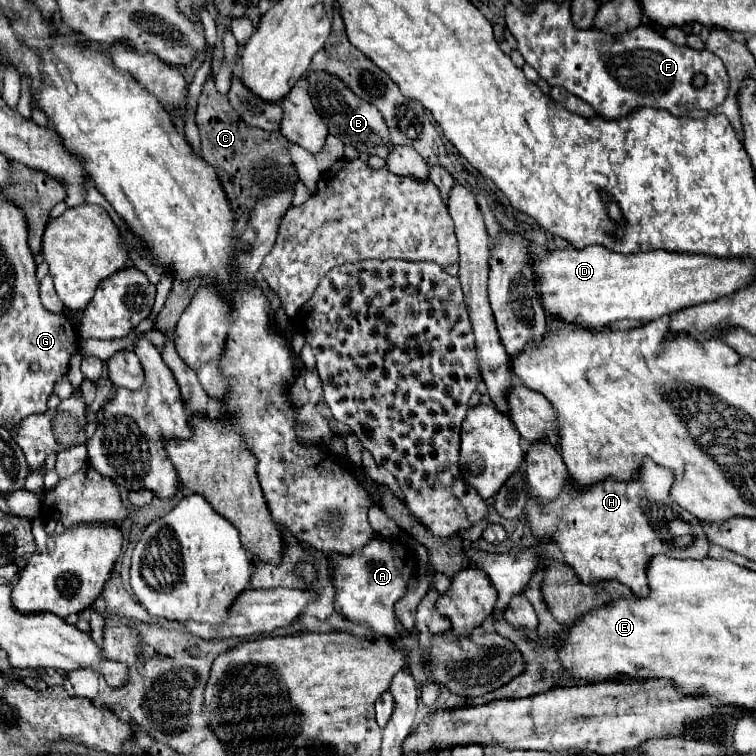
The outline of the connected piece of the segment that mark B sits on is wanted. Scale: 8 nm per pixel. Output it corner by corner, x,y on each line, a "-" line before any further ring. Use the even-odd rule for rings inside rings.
314,71
314,75
306,77
306,89
310,93
312,103
316,105
316,111
322,115
324,125
328,127
328,133
336,135
344,145
354,145
360,153
366,155
376,155
376,157
386,157
390,151
390,141
388,141
388,129
378,113
378,109
366,101
362,101
358,95
352,93
344,81
336,79
336,75
328,75
324,71

